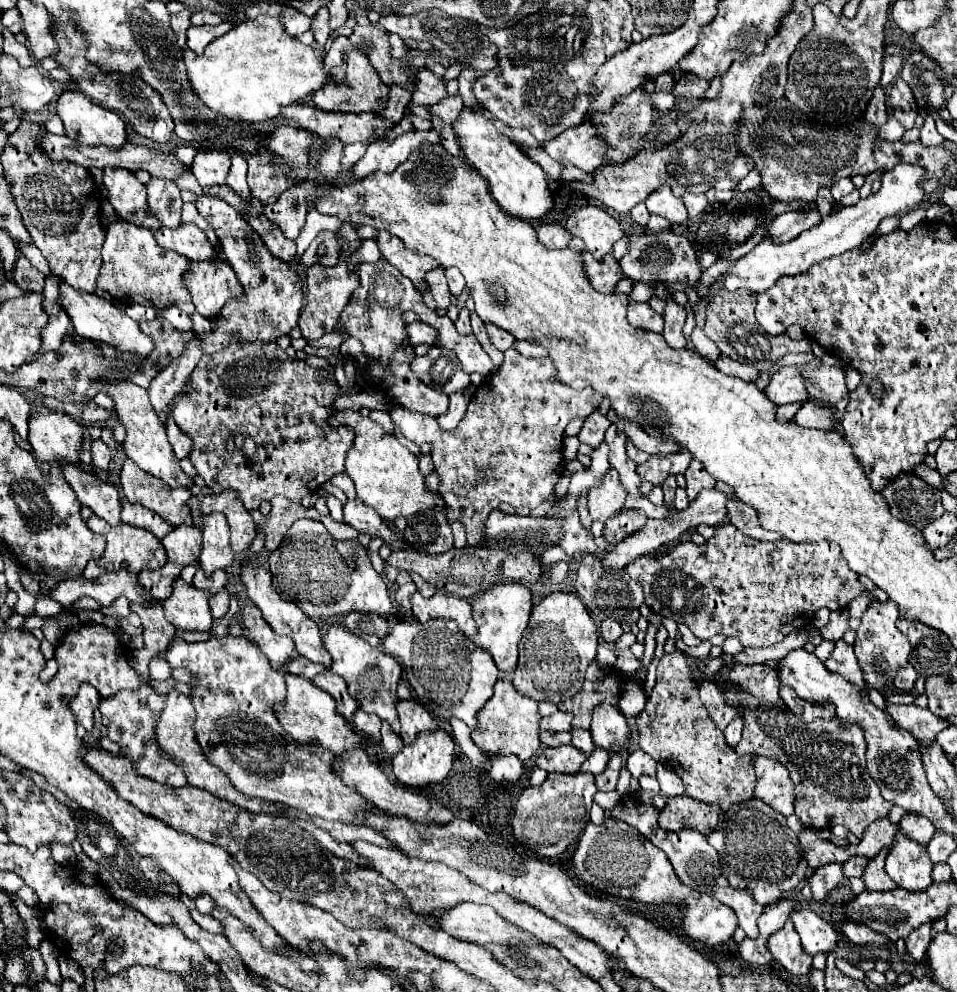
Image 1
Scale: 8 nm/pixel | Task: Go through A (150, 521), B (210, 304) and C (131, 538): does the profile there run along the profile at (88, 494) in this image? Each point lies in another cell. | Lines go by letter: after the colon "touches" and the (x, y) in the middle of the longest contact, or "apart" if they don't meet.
A: touches (120, 508)
B: apart
C: touches (105, 520)

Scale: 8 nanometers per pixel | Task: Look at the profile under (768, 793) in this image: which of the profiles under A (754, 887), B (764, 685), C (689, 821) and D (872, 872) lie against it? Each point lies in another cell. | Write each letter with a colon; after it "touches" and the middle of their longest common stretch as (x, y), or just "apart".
A: touches (770, 806)
B: touches (787, 772)
C: apart
D: apart

